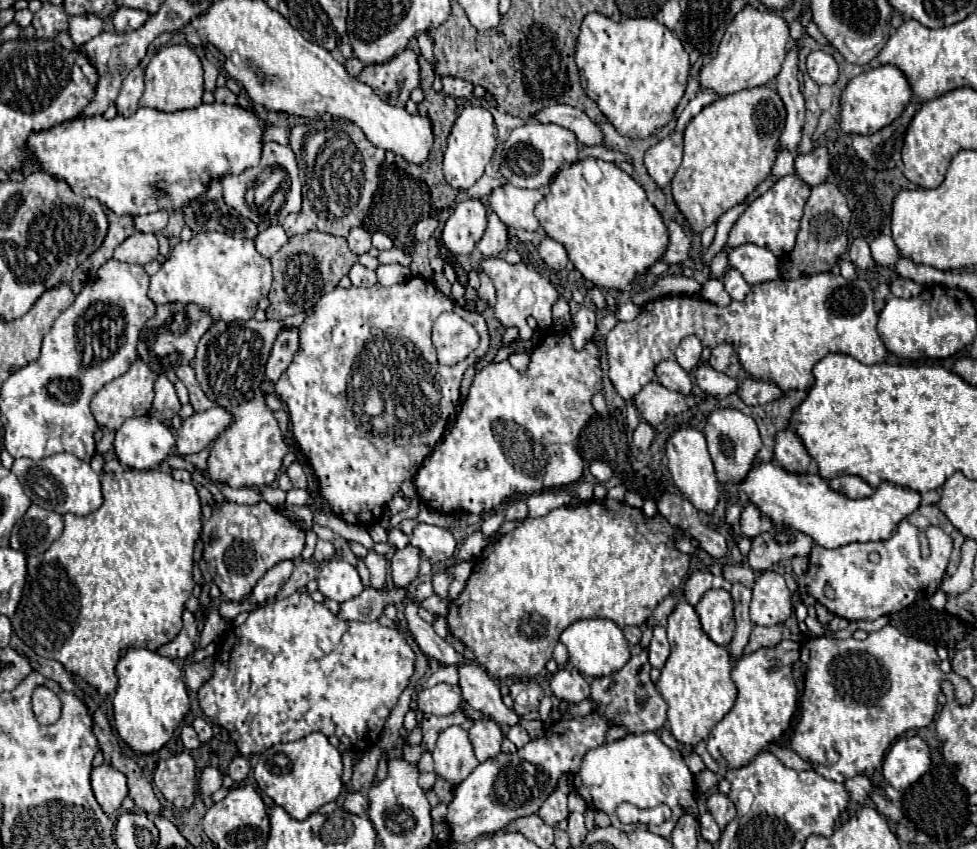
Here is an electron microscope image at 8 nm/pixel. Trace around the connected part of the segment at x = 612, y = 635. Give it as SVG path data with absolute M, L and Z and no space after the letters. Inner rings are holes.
M583 619L561 633L561 643L569 651L569 663L585 677L605 677L619 671L629 661L629 643L621 629L607 619Z

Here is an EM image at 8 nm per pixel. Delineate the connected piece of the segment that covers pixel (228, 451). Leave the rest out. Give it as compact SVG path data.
M263 397L247 401L239 407L231 407L229 411L233 413L235 421L213 443L213 449L209 455L211 479L227 483L237 489L273 485L273 481L277 479L277 471L281 469L281 461L289 451L289 445L283 441L283 435L273 417L273 411L265 405Z

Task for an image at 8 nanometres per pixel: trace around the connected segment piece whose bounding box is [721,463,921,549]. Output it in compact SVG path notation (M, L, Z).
M757 463L747 479L739 485L727 485L721 489L725 499L749 499L775 523L785 523L803 531L815 539L817 545L835 549L853 541L885 541L891 539L899 521L909 517L921 503L921 495L913 489L905 489L883 481L881 487L867 499L849 499L831 491L827 481L819 475L789 473L777 463Z

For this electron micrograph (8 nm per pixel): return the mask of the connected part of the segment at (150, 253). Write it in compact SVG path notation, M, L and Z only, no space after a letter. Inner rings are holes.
M135 233L115 249L113 257L117 261L145 265L145 263L153 261L157 255L159 255L157 237L151 233Z

